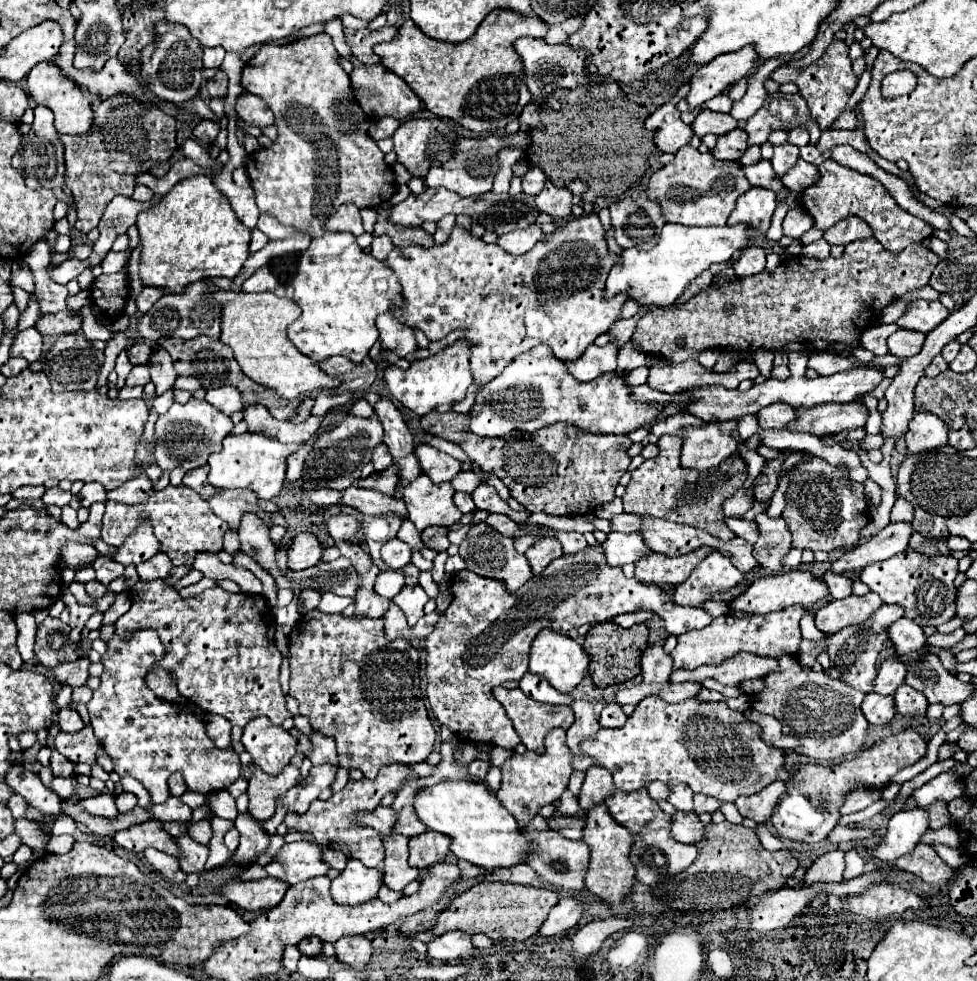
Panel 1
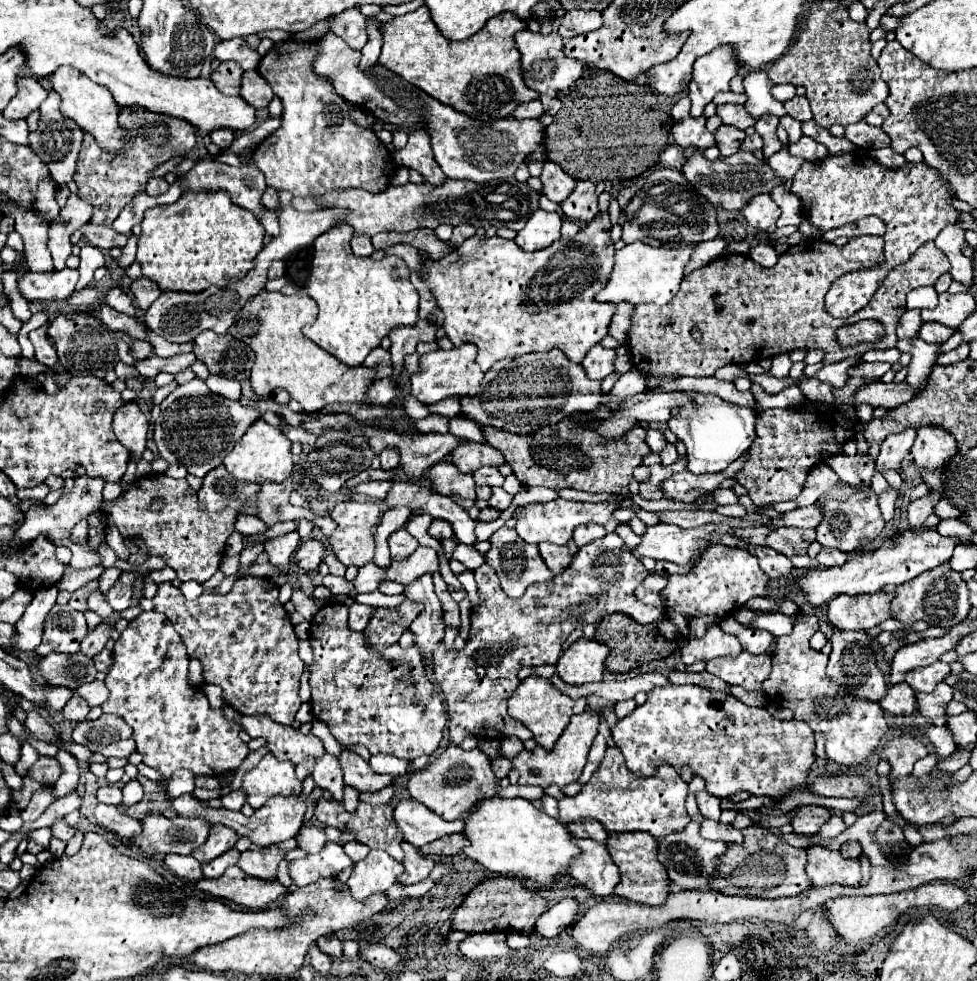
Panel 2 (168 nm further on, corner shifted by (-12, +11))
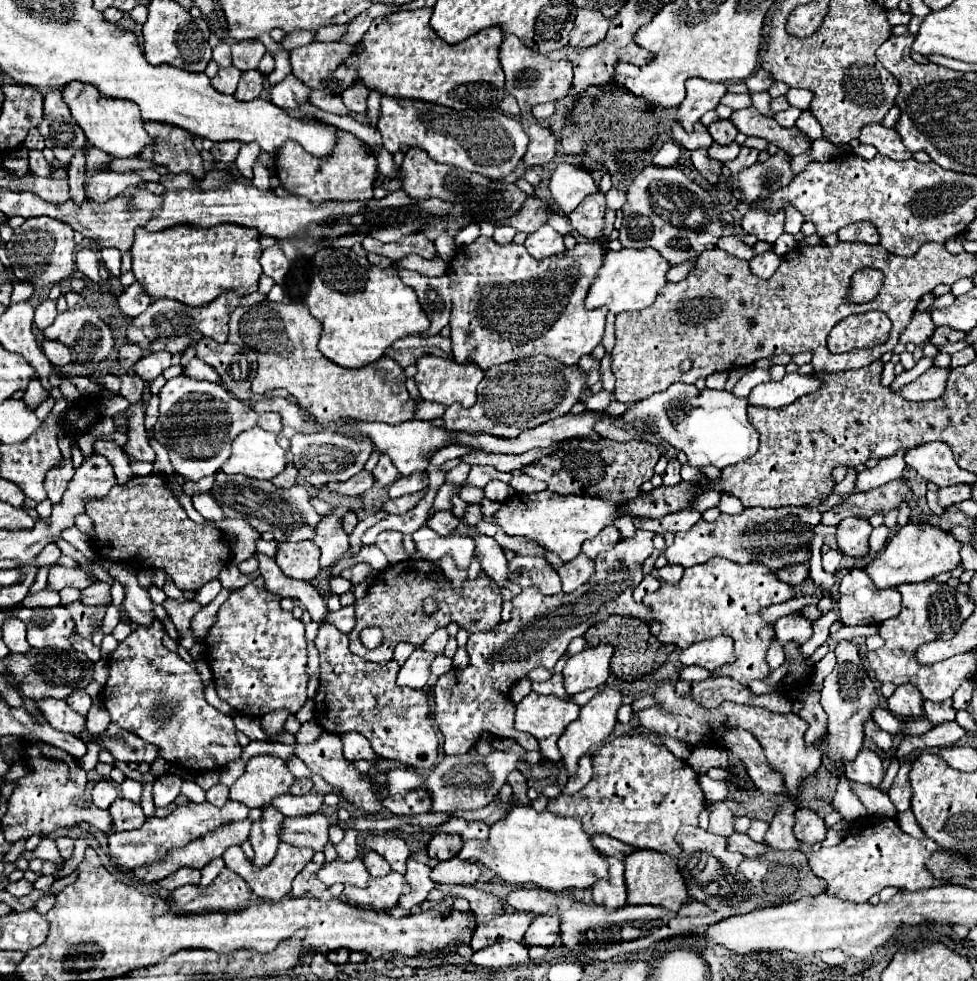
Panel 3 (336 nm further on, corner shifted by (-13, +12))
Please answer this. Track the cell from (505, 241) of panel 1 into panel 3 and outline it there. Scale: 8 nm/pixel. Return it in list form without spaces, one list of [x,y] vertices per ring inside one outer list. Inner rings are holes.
[[[543,225],[543,229],[537,229],[535,233],[527,235],[525,249],[529,251],[531,257],[545,259],[549,255],[563,253],[565,245],[563,245],[563,237],[551,225]]]

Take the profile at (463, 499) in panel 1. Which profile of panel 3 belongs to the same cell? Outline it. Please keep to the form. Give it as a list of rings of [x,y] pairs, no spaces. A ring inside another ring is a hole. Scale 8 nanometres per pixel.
[[[489,481],[483,491],[485,491],[487,499],[499,501],[499,503],[507,501],[507,497],[511,497],[515,493],[515,489],[511,489],[507,483],[501,483],[501,481]]]

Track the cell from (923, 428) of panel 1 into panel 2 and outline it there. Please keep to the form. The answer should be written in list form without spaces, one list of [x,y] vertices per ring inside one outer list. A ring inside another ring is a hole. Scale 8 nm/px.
[[[924,426],[922,430],[918,430],[914,446],[910,450],[912,454],[912,462],[916,464],[916,468],[922,470],[938,470],[942,466],[946,466],[950,462],[950,458],[954,458],[956,454],[956,442],[954,436],[946,434],[946,430],[938,430],[938,428],[928,428]]]

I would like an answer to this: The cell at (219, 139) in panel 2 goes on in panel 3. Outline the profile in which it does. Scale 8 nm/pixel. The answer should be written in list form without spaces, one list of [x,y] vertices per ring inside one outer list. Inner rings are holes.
[[[217,141],[217,143],[213,145],[211,153],[213,153],[215,161],[223,161],[223,163],[231,165],[231,163],[237,159],[239,147],[241,147],[241,143],[239,143],[239,141],[223,141],[223,143],[221,143],[221,141]]]

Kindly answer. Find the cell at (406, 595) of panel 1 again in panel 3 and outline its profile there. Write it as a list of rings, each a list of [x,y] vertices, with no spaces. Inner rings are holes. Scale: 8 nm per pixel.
[[[417,645],[415,651],[411,653],[411,657],[401,665],[401,669],[397,673],[397,683],[415,687],[415,689],[423,689],[429,681],[429,667],[435,659],[431,655],[433,653],[425,651],[423,645]]]

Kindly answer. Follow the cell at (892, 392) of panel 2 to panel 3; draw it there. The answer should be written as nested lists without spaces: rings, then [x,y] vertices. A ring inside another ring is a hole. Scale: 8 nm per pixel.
[[[931,367],[917,381],[913,381],[909,385],[903,385],[897,393],[903,399],[907,399],[907,401],[931,401],[931,399],[939,399],[943,395],[943,391],[945,391],[947,373],[949,373],[949,369]]]

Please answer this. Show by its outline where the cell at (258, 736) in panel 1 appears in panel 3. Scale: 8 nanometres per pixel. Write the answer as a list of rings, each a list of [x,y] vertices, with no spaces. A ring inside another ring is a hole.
[[[323,731],[321,737],[315,739],[313,743],[305,743],[305,745],[295,743],[295,755],[297,755],[313,773],[321,775],[327,783],[331,783],[333,787],[341,789],[341,791],[343,791],[343,797],[345,797],[349,803],[353,803],[357,809],[363,809],[363,811],[367,811],[367,813],[377,813],[377,811],[383,809],[383,805],[381,805],[381,801],[379,801],[383,795],[375,793],[371,781],[361,779],[361,775],[347,765],[347,759],[345,759],[343,753],[341,753],[341,737],[339,737],[339,735],[333,735],[333,733]]]

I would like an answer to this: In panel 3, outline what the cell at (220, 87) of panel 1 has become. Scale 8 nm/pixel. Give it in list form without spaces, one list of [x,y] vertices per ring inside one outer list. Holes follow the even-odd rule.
[[[229,65],[229,67],[221,67],[219,73],[211,79],[211,85],[213,85],[219,93],[233,95],[235,89],[237,89],[239,75],[241,75],[241,71],[239,71],[237,67],[233,67],[233,65]]]

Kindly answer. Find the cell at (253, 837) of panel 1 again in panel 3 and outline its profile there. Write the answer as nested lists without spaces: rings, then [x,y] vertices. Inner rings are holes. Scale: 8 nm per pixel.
[[[287,843],[279,845],[275,859],[269,865],[265,865],[263,869],[255,869],[255,863],[245,857],[240,846],[231,846],[231,849],[227,849],[222,855],[226,867],[235,871],[249,883],[249,887],[253,889],[253,893],[257,897],[267,899],[267,901],[277,901],[283,895],[287,895],[291,891],[291,881],[311,861],[311,857],[313,857],[313,849],[299,849],[299,847],[293,847],[293,845],[287,845]]]

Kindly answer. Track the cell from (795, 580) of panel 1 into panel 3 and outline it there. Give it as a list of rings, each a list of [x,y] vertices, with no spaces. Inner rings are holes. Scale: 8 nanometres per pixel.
[[[909,521],[907,525],[899,527],[899,531],[887,541],[885,549],[871,563],[867,563],[863,571],[871,577],[877,589],[897,587],[901,583],[921,583],[933,579],[943,571],[953,571],[961,563],[959,549],[961,543],[951,533],[935,529],[927,523],[915,525],[913,521]]]

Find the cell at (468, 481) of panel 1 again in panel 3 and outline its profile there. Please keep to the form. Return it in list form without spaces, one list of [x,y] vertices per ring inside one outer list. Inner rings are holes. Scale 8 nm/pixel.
[[[519,475],[519,477],[513,477],[513,481],[509,483],[515,491],[523,494],[537,493],[537,491],[545,491],[547,485],[543,485],[541,481],[535,481],[531,479],[529,475]]]

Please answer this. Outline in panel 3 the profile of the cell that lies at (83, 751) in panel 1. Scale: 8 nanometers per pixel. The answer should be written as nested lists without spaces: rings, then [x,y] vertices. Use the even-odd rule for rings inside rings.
[[[115,723],[109,725],[105,739],[97,737],[97,743],[105,747],[115,759],[125,761],[125,763],[153,763],[157,759],[157,749],[155,745],[147,745],[145,741],[139,741],[139,737],[127,733],[125,729],[119,729]]]

